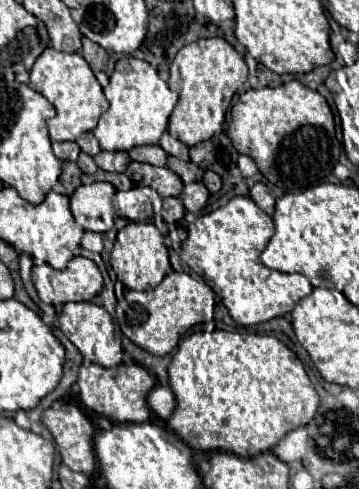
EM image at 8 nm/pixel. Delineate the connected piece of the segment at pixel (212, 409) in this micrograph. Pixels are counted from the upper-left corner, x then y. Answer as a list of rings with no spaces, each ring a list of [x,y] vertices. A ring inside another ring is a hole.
[[[219,329],[210,333],[194,332],[181,341],[177,353],[173,355],[169,365],[169,385],[175,393],[177,407],[167,425],[191,449],[227,451],[239,457],[255,457],[275,447],[299,425],[308,425],[305,427],[308,440],[309,431],[317,429],[313,419],[319,407],[319,394],[297,355],[271,335],[231,333]]]

